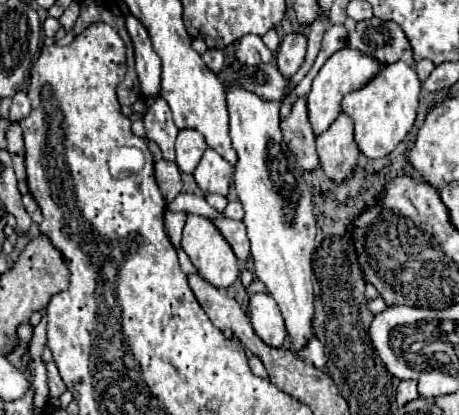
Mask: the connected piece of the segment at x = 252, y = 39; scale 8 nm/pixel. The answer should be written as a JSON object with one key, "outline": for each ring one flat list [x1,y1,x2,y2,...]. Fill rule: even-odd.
{"outline":[[246,35,242,41,236,45,236,59,242,65,260,65,260,63,270,63,274,53,262,43,258,35]]}

